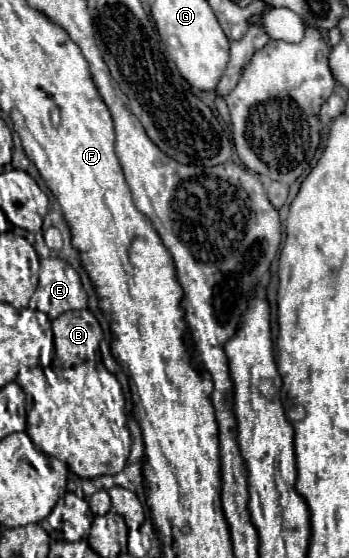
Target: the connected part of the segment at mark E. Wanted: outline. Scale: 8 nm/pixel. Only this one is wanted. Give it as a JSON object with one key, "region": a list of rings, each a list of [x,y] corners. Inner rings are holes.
{"region":[[[49,257],[40,262],[38,286],[28,306],[55,319],[65,311],[85,309],[87,293],[77,271],[67,261]]]}

